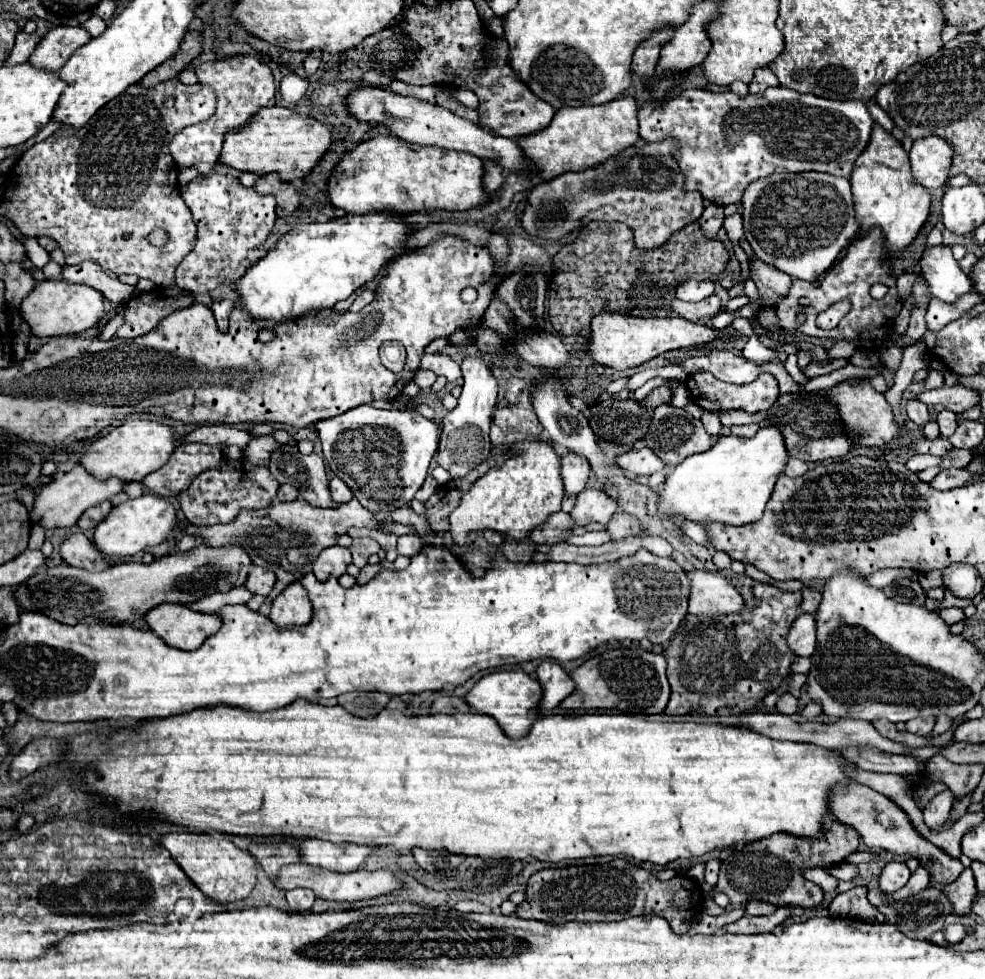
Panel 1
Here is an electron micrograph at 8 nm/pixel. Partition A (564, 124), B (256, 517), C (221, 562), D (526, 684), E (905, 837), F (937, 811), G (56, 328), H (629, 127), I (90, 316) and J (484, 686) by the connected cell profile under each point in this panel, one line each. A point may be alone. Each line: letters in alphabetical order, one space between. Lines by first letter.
A H
B
C
D J
E
F
G I

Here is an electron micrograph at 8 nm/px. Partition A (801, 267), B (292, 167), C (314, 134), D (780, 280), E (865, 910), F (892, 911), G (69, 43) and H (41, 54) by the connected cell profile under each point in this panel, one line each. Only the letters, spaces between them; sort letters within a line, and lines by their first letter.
A
B C
D
E
F
G H

